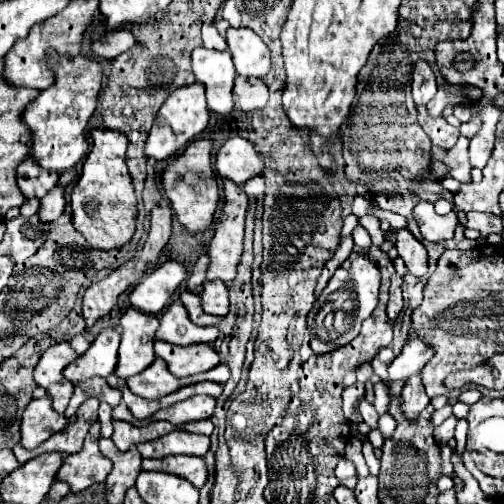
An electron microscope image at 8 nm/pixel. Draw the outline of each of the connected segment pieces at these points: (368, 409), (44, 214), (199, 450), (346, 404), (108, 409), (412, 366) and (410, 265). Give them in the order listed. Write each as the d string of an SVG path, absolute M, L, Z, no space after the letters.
M362 402L360 404L360 414L362 414L362 418L364 418L364 422L374 430L374 428L378 428L378 414L376 414L376 410L374 410L374 406L370 406L368 402Z
M56 186L52 192L48 192L42 198L42 206L38 210L42 222L54 222L66 208L66 198L64 198L64 188Z
M170 432L158 440L138 444L142 458L164 458L168 454L154 454L154 452L182 452L190 456L204 456L210 448L210 438L190 432Z
M357 384L361 388L356 390L350 390L350 386L345 388L342 393L343 399L343 412L348 420L350 420L351 416L354 413L355 405L358 403L359 400L364 398L365 389L364 385Z
M102 402L100 410L98 410L98 418L102 422L102 436L110 438L112 436L112 406Z
M412 336L406 346L402 348L400 356L394 358L394 362L388 366L388 374L390 380L398 380L398 378L410 378L414 374L420 374L424 364L434 356L432 346L428 346L424 340Z
M400 230L398 232L398 242L396 242L398 254L404 260L406 268L414 276L424 276L428 272L428 252L420 240L412 236L410 230Z

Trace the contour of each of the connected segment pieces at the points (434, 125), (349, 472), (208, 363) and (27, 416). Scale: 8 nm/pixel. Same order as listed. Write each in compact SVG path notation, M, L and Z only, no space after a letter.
M426 114L426 116L420 116L420 126L430 136L432 144L442 146L442 148L444 146L454 146L454 142L456 142L456 128L450 126L444 118L430 118Z
M338 462L335 469L336 477L339 481L356 475L356 468L352 462Z
M154 342L154 350L158 358L168 362L168 370L174 376L192 376L200 372L208 372L220 364L220 356L210 344L196 346L172 346L168 342Z
M48 396L40 400L32 400L22 414L22 440L20 444L28 450L34 450L52 434L64 430L76 418L66 418L52 408L52 400Z

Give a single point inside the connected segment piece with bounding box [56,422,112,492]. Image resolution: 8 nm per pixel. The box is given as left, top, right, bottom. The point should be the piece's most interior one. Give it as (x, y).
(81, 470)

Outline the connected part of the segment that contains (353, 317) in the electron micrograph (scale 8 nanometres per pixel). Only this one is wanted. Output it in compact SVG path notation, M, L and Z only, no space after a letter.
M350 254L350 258L338 266L328 286L316 298L314 314L308 314L306 318L310 330L310 348L314 350L314 354L328 354L332 350L338 350L360 334L362 322L378 306L378 288L380 288L378 266L366 256Z

